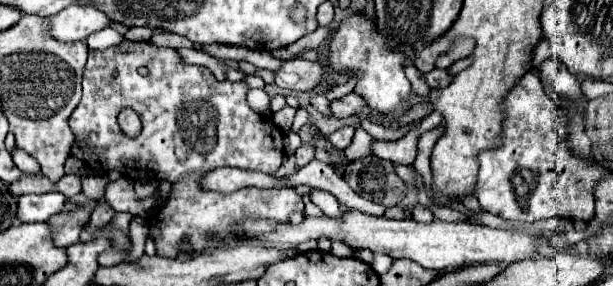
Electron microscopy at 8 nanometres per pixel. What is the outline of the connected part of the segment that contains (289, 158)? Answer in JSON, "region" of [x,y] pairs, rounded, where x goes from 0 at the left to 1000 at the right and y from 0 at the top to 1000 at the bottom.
{"region":[[[467,538],[462,559],[462,570],[444,615],[450,622],[458,622],[476,608],[483,587],[483,559],[480,538]]]}

